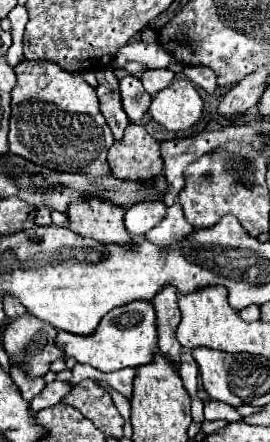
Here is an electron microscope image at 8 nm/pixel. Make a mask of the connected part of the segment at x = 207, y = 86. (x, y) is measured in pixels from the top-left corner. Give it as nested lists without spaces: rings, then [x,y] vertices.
[[[186,66],[184,74],[198,86],[202,86],[206,92],[214,92],[216,90],[216,74],[206,68],[206,66]]]

